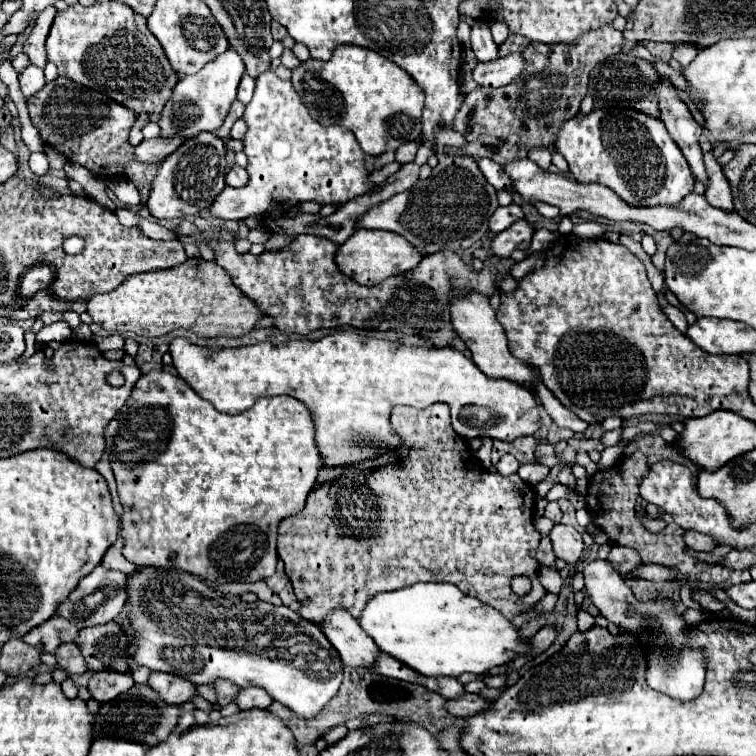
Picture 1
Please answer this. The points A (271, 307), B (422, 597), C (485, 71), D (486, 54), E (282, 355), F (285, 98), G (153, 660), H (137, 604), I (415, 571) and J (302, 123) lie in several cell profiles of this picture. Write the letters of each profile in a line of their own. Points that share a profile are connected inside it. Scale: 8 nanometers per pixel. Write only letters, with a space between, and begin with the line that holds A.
A
B
C
D
E
F J
G H
I

